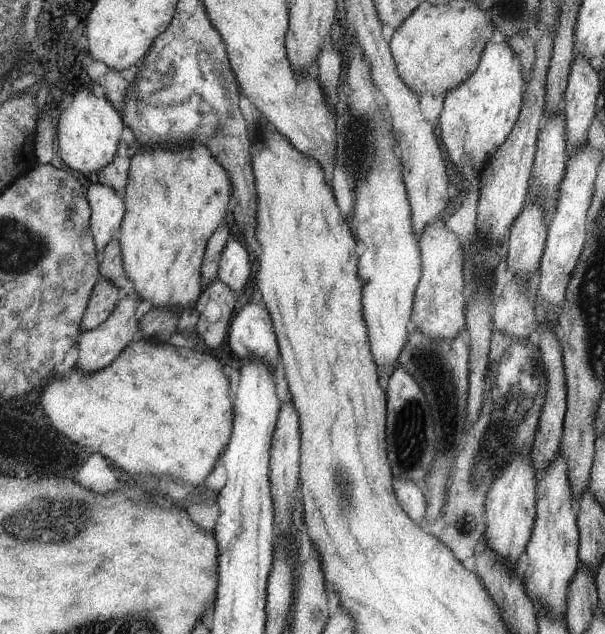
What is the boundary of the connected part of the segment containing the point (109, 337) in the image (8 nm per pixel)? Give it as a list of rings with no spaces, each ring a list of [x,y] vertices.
[[[137,294],[127,295],[103,324],[93,330],[85,331],[81,336],[79,357],[74,367],[89,374],[97,372],[100,368],[110,365],[121,352],[126,350],[132,340],[140,339],[142,337],[140,319],[135,314],[140,301],[142,300]]]

